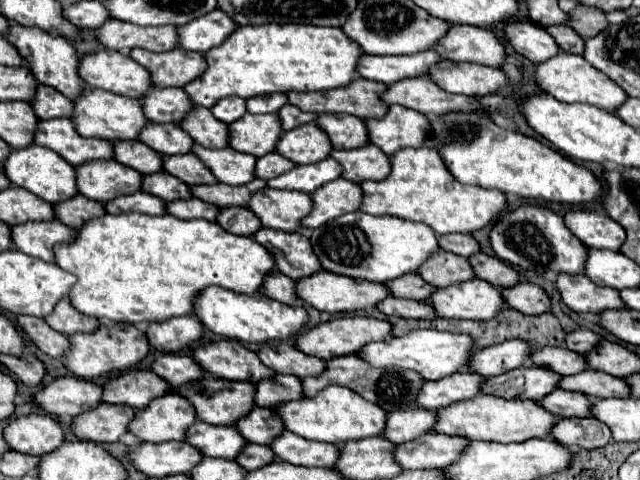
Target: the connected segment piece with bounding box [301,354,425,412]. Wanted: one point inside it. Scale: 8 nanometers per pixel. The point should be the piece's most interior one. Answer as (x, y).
(391, 389)

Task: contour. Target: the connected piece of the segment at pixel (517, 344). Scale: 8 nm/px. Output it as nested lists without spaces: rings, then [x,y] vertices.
[[[507,340],[503,344],[495,344],[491,348],[481,348],[471,356],[471,372],[479,372],[479,376],[497,376],[511,368],[521,366],[531,354],[531,348],[523,340]]]

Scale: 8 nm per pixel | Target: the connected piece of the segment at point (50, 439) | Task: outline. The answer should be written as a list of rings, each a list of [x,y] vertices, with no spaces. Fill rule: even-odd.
[[[19,416],[3,428],[3,438],[11,450],[31,456],[43,456],[63,444],[61,424],[51,416]]]

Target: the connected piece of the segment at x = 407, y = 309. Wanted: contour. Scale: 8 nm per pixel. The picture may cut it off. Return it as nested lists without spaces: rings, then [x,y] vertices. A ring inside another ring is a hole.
[[[387,296],[387,300],[381,300],[377,304],[377,310],[385,316],[397,316],[397,318],[435,318],[435,310],[429,304],[417,302],[417,300],[405,300]]]

